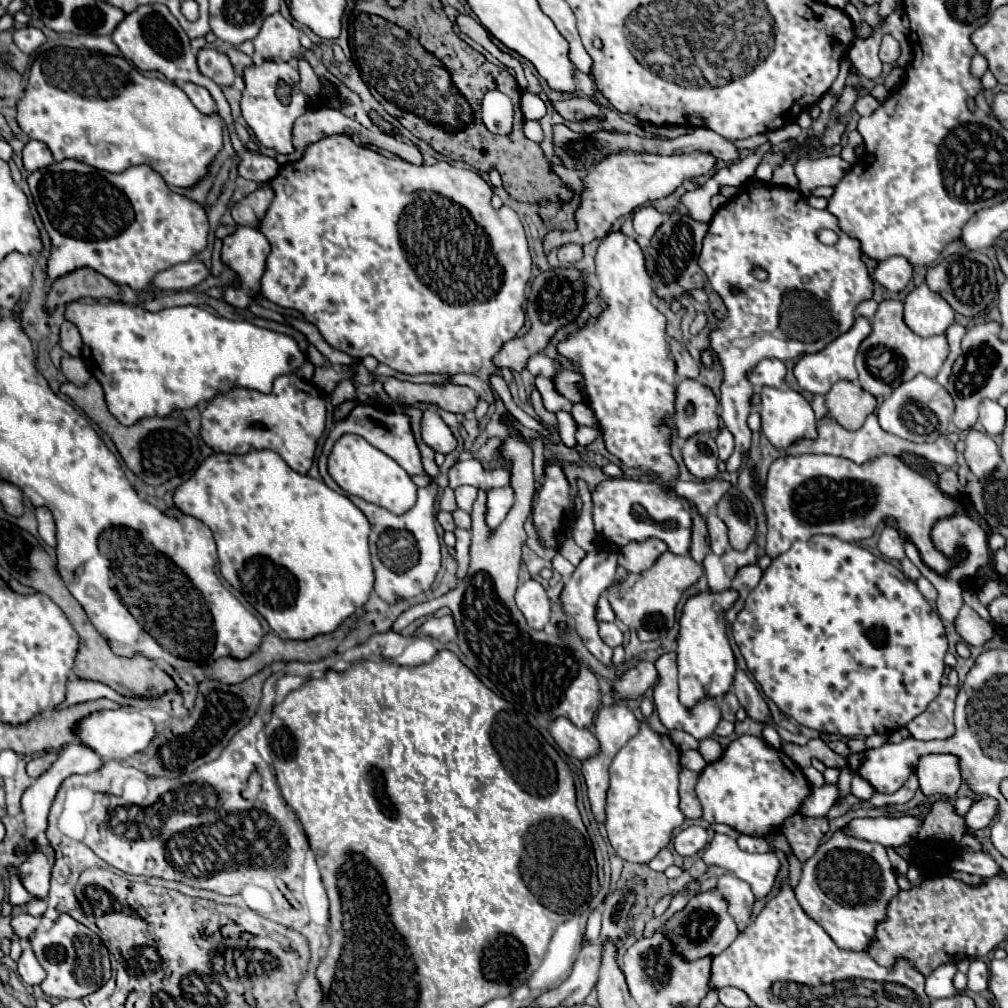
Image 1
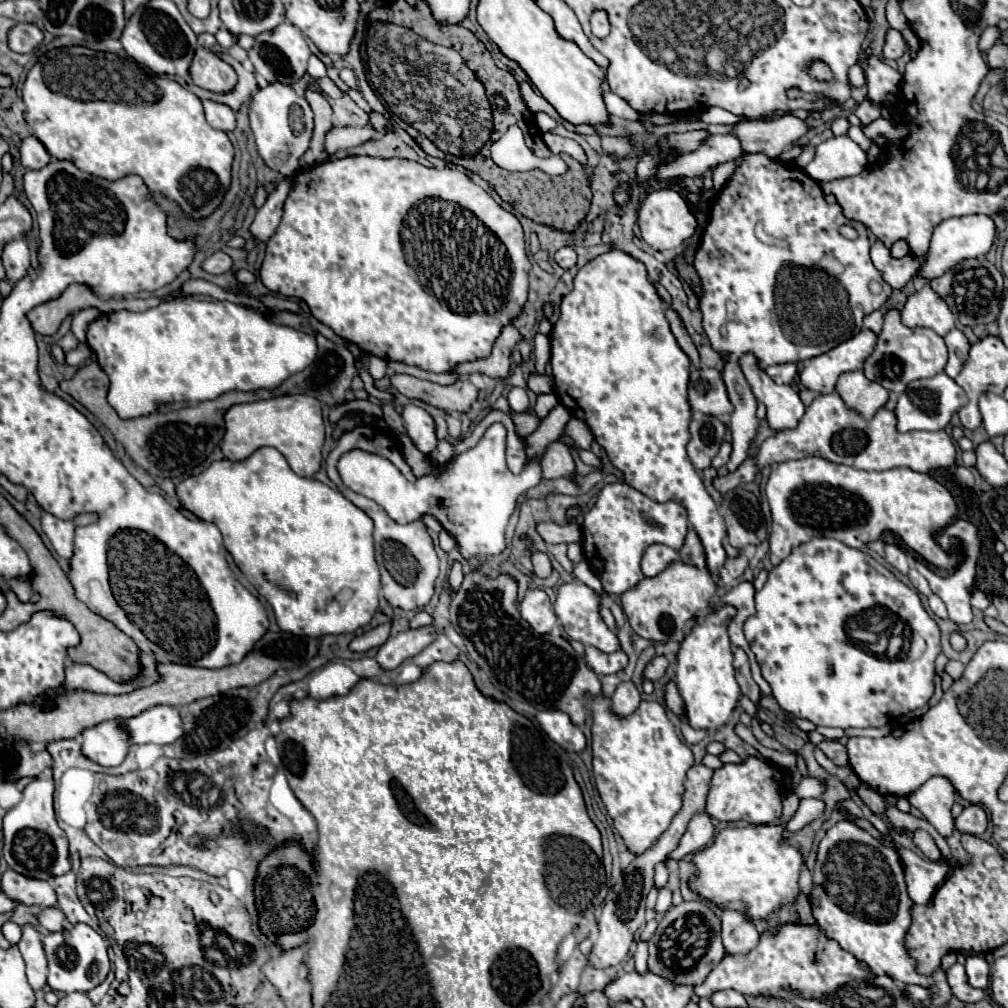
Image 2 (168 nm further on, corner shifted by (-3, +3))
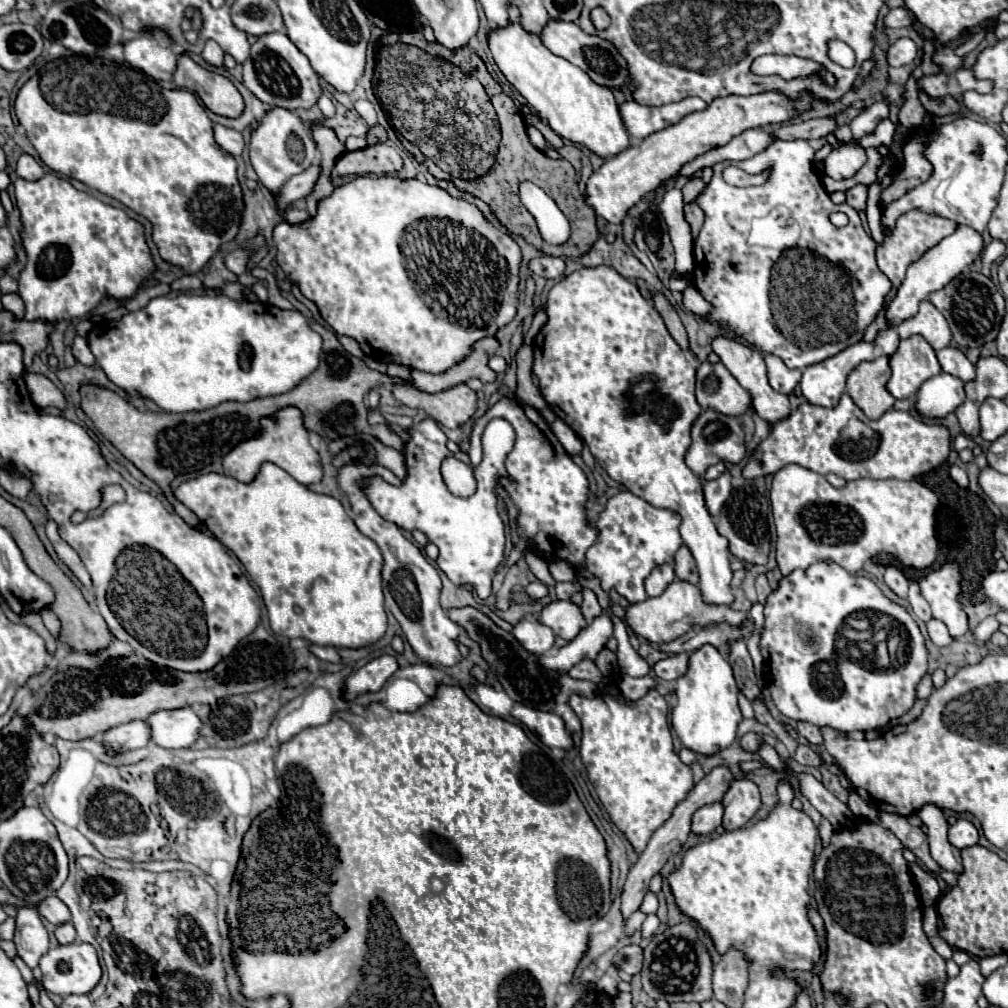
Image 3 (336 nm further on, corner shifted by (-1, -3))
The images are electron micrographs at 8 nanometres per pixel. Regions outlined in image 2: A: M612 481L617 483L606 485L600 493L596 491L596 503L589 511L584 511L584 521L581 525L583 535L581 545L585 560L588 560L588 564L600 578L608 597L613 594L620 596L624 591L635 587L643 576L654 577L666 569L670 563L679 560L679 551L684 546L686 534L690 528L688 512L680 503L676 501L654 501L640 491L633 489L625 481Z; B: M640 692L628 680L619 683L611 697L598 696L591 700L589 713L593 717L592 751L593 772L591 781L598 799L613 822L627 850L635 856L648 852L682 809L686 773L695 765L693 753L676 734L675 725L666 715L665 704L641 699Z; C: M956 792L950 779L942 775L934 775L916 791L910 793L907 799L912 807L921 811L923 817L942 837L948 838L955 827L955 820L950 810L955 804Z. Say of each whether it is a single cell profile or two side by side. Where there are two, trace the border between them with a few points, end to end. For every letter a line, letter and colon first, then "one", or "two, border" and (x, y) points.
A: two, border (678, 552), (666, 544), (650, 544), (641, 554), (640, 572), (643, 575)
B: two, border (609, 697), (609, 708), (618, 716), (628, 716), (642, 699)
C: one

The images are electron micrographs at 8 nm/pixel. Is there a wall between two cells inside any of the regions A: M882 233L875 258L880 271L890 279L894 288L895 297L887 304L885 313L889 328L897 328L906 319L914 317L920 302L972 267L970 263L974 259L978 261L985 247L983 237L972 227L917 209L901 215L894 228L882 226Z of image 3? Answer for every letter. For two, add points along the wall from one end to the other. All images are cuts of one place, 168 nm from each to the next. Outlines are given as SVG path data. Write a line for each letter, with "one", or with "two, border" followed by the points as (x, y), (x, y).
A: two, border (960, 223), (951, 234), (932, 246), (913, 262), (907, 268), (900, 284), (894, 289)

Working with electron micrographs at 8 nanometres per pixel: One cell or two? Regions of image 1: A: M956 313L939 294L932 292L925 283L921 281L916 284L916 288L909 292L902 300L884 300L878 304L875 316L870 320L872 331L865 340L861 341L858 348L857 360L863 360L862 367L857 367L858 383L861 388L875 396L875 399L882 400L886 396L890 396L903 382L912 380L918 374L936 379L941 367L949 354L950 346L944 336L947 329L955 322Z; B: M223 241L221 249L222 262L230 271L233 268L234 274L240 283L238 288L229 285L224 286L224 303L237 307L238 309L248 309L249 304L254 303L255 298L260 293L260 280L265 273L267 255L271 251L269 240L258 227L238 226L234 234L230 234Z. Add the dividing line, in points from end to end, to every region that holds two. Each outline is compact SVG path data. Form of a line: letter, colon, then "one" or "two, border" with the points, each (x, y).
A: two, border (902, 299), (902, 320), (908, 327), (923, 336), (940, 333), (943, 335)
B: one

